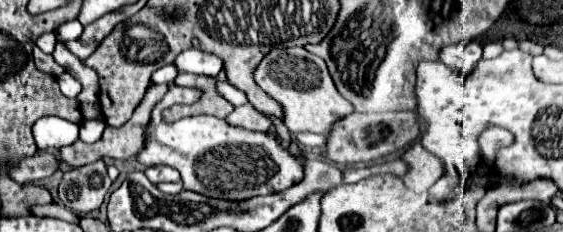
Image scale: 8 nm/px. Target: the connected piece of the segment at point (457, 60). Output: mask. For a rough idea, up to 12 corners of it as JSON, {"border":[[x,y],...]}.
{"border":[[449,44],[439,60],[463,76],[481,58],[481,44]]}

